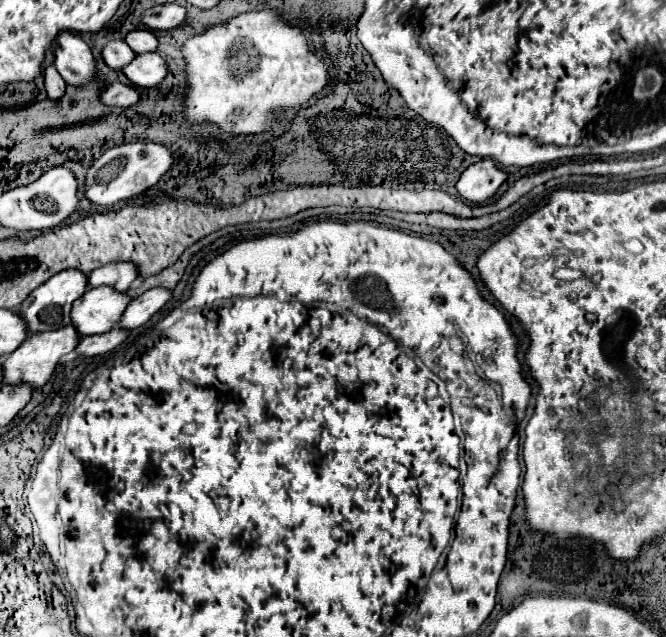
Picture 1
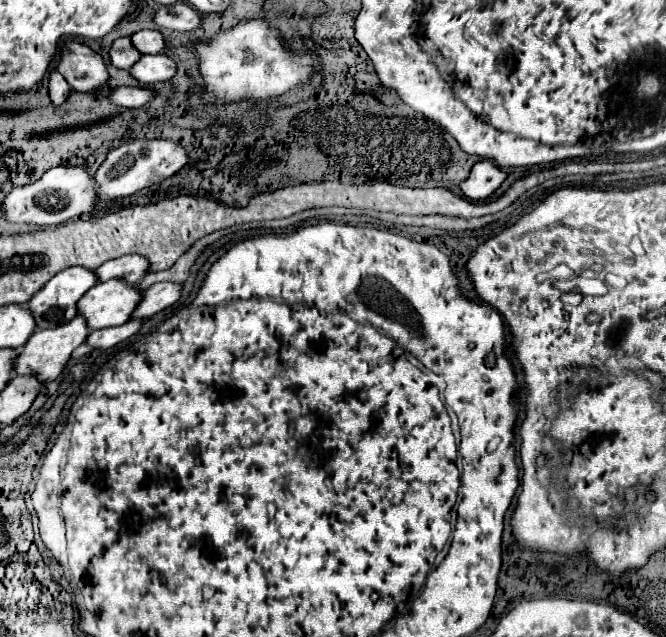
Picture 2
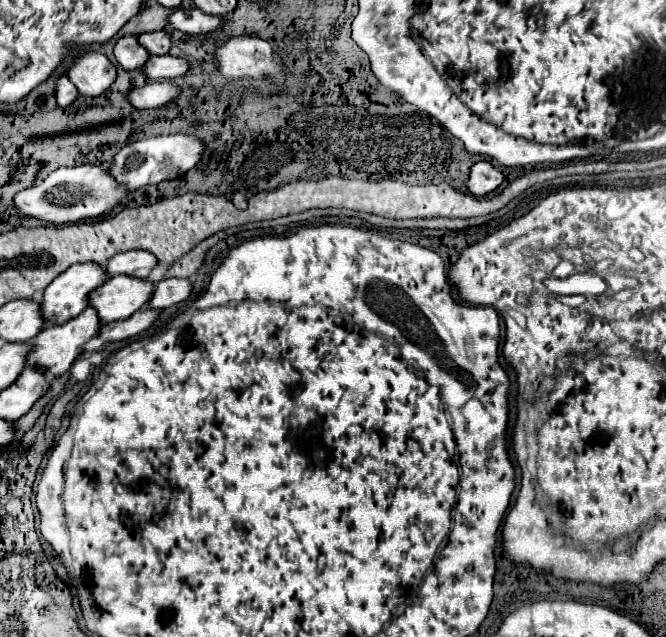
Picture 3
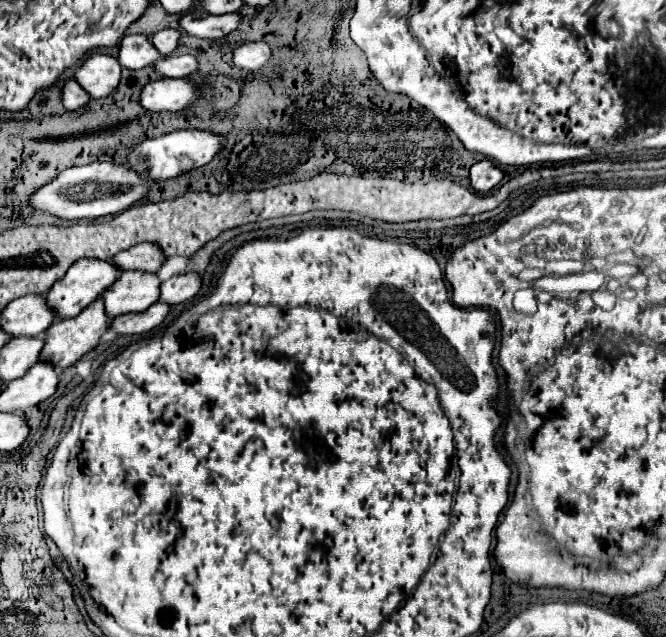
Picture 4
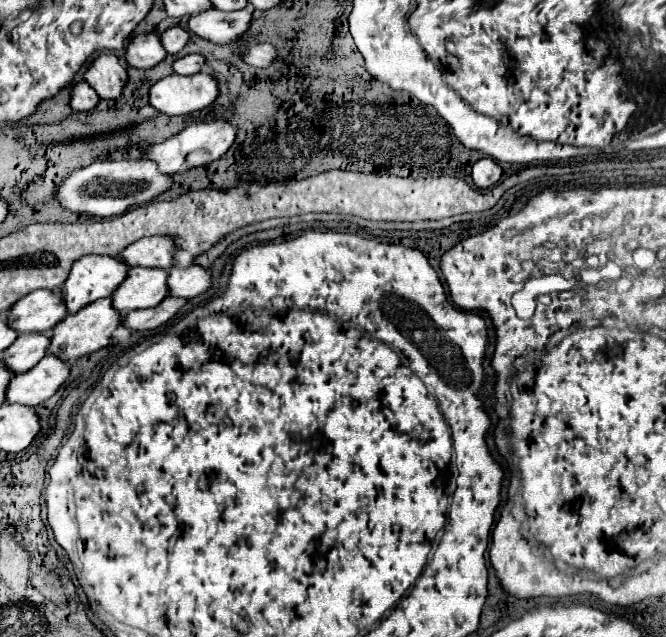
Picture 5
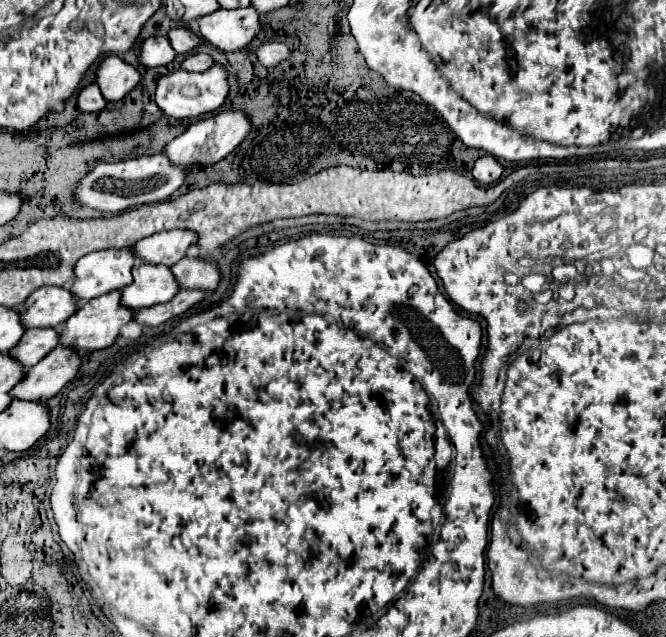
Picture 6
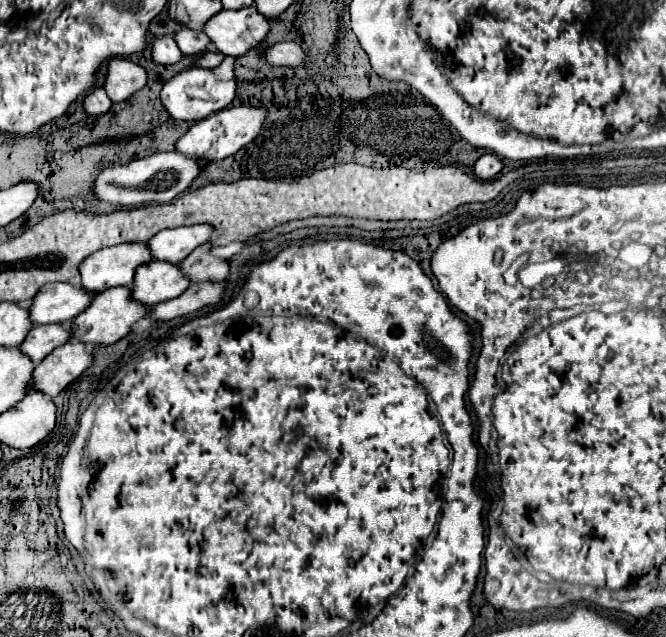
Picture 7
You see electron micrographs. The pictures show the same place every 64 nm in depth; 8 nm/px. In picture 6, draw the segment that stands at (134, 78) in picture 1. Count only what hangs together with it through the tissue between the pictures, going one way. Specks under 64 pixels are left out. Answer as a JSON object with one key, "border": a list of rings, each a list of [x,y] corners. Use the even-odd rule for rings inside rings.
{"border":[[[206,52],[192,54],[182,62],[182,68],[190,70],[190,72],[204,72],[204,70],[208,70],[212,66],[214,66],[214,58],[210,54],[206,54]]]}

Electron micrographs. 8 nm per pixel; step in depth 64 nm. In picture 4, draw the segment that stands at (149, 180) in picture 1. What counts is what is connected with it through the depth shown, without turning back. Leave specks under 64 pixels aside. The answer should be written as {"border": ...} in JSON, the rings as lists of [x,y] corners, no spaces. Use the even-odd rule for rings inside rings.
{"border":[[[178,130],[178,132],[138,144],[132,150],[132,156],[128,156],[126,164],[140,172],[150,168],[150,178],[166,180],[212,162],[214,156],[224,148],[224,140],[226,140],[226,134],[216,134],[212,130]]]}

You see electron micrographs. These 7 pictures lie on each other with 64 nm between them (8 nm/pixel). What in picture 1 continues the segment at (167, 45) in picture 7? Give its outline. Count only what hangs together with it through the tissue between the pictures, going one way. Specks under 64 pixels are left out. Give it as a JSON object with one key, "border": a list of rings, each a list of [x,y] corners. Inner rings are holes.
{"border":[[[124,40],[108,42],[108,46],[102,50],[102,56],[104,56],[104,62],[114,70],[122,70],[124,66],[128,66],[128,62],[132,62],[136,58],[132,48],[128,48],[128,44],[124,44]]]}

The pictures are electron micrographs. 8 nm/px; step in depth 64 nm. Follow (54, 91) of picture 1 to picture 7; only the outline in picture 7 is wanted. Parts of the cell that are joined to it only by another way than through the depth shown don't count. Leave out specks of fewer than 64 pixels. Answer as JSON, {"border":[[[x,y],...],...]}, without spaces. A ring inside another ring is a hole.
{"border":[[[94,88],[94,92],[84,98],[84,108],[90,116],[102,116],[112,108],[112,100],[104,92],[104,88]]]}

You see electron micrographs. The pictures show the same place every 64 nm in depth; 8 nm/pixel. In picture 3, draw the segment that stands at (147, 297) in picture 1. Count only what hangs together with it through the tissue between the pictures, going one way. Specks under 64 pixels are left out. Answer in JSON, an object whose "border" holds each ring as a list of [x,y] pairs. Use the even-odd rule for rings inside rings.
{"border":[[[166,278],[156,284],[156,290],[148,302],[148,308],[168,308],[186,300],[192,294],[192,280],[190,278]]]}

